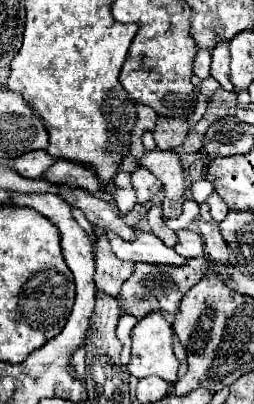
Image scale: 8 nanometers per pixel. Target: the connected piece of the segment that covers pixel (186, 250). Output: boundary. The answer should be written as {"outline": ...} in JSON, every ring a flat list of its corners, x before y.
{"outline":[[178,230,178,244,174,246,174,250,184,256,184,258,196,258,204,254,204,244,200,240,200,236,192,230]]}

